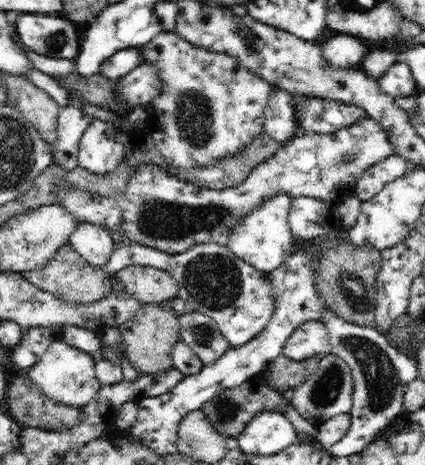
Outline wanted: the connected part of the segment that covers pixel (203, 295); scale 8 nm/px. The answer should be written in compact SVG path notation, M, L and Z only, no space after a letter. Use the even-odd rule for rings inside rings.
M124 240L118 244L105 270L111 274L134 264L170 273L178 284L177 298L184 300L190 310L213 319L231 348L240 348L253 340L272 319L275 303L271 281L263 272L230 252L225 243L202 242L186 249L186 252L168 253Z

